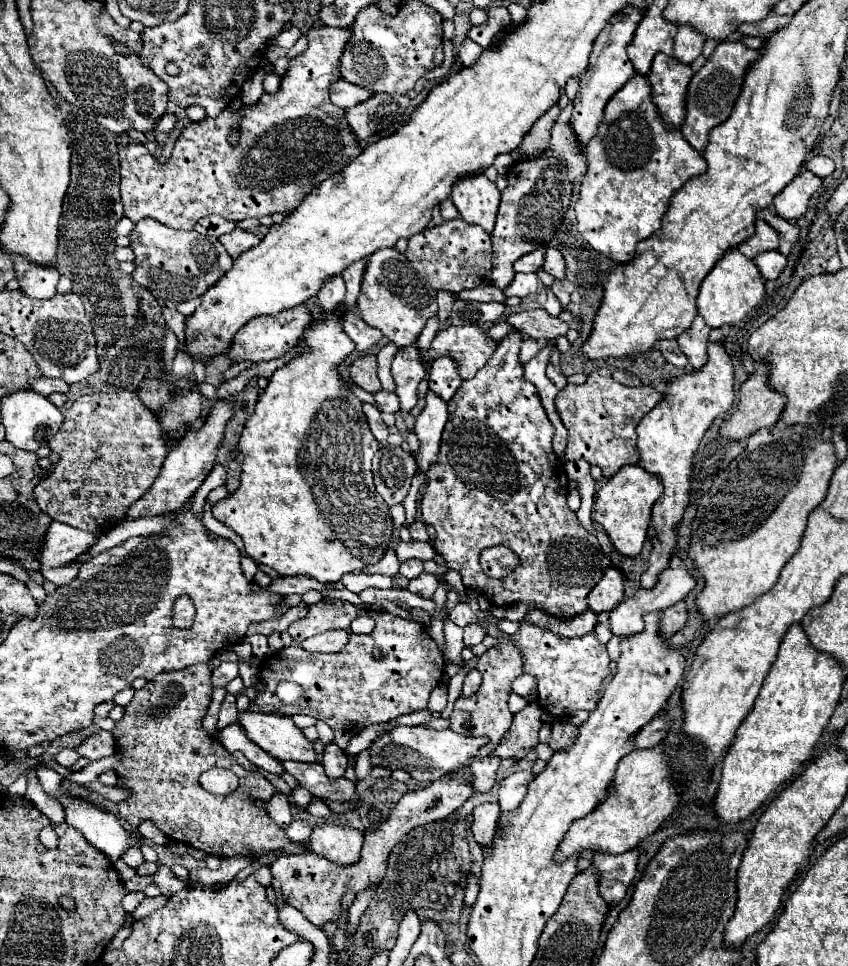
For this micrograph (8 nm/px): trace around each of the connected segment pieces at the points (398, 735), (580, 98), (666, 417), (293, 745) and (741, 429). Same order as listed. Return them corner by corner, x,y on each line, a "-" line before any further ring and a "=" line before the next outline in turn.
398,726
392,732
380,736
372,746
370,746
370,756
372,756
372,766
384,766
390,770
404,770
412,778
422,780
422,782
436,782
444,778
446,774
454,774
460,768
470,768
472,774
472,788
474,794
478,792
490,792
494,782
496,782
496,770
500,766
500,758
496,756
484,756
482,760
478,758
478,750
486,746
490,740
480,736
462,736
452,730
430,730
424,726
=
628,8
622,12
622,16
618,14
616,18
612,18
610,24
596,38
596,44
594,44
594,50
590,56
590,68
580,80
580,88
578,88
578,94
574,100
574,110
570,116
570,126
582,148
586,148
586,144
596,136
598,126
602,124
602,114
604,114
606,102
612,98
612,94
616,94
634,76
632,62
626,56
626,46
632,42
634,30
636,30
638,22
642,20
642,16
644,16
644,12
640,12
636,8
=
708,344
708,362
700,372
684,374
672,382
668,382
668,390
662,402
652,408
636,426
638,434
638,450
640,450
640,466
656,476
664,484
662,496
652,506
652,552
649,557
649,567
642,574
640,584
650,589
658,575
668,568
678,542
676,524
682,520
682,514
690,500
690,472
694,466
694,454
704,432
710,428
714,418
722,416
734,402
734,370
730,356
726,354
722,344
=
246,710
238,712
238,724
254,744
282,762
316,762
312,744
304,738
302,730
294,726
292,718
=
756,362
756,372
748,376
748,380
742,384
740,392
742,398
738,402
738,408
736,412
724,420
724,424
720,426
720,436
722,438
728,438
728,440
742,440
742,438
748,438
750,434
754,434
756,430
760,430
762,426
774,426
786,406
786,396
776,392
772,386
770,386
770,380
768,380
768,372
770,372
770,366
768,362

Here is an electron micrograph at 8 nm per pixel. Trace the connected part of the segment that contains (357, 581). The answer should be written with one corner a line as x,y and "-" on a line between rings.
364,572
348,573
348,576
344,576
342,580
344,588
350,590
350,592
360,592
364,588
392,588
392,578
390,576
380,576
380,574
364,574

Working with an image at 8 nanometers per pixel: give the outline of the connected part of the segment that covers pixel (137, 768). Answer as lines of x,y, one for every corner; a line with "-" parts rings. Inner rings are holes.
194,664
178,672
162,672
160,676
150,680
142,690
136,690
132,702
124,708
124,718
118,720
112,730
116,740
116,750
120,754
120,760
114,766
114,772
118,776
116,786
130,792
126,800
118,802
118,814
133,827
139,826
144,820
151,820
170,840
182,842
186,846
198,848
218,858
228,858
228,856
258,858
274,848
282,848
284,850
282,854
304,852
306,848
300,848
298,844
288,840
284,830
278,828
266,816
264,808
262,806
258,808
252,802
252,800
268,802
276,794
276,788
260,772
244,770
234,760
234,756
218,742
218,738
212,738
202,728
202,720
206,716
210,700
212,700
212,682
210,682
210,668
206,664
-
210,768
232,770
240,778
238,790
228,796
214,796
206,792
200,786
198,776

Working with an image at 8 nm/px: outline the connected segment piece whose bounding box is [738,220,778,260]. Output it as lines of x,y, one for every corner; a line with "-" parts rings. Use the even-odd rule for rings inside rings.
758,220
756,222
756,234
746,240
744,244
740,244
738,248
746,258
754,260
758,254
762,252
768,252
768,250
778,250
778,234
764,222
764,220

